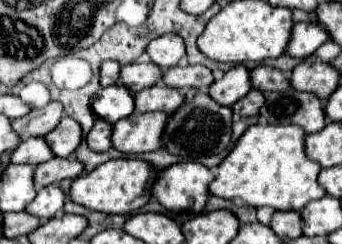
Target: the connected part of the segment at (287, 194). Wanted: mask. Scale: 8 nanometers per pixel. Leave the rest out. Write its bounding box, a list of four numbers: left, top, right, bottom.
[209,126,325,212]

